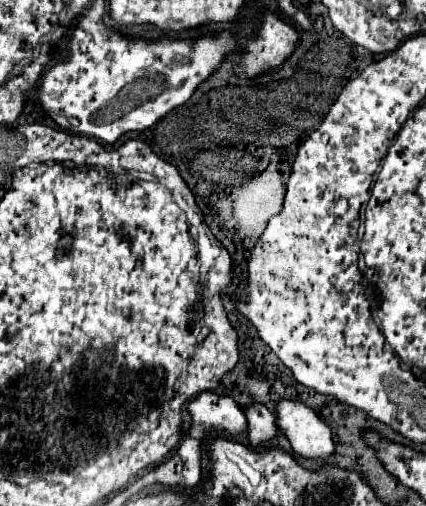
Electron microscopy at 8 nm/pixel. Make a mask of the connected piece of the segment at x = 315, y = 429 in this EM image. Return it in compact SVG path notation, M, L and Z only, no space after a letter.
M281 400L277 404L277 426L289 438L295 454L327 462L335 454L329 426L305 404Z

